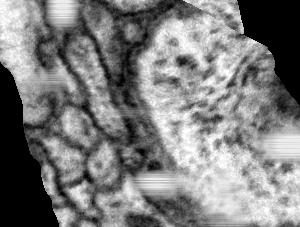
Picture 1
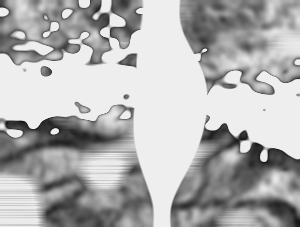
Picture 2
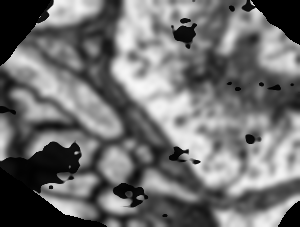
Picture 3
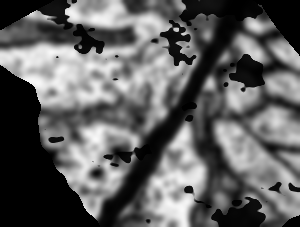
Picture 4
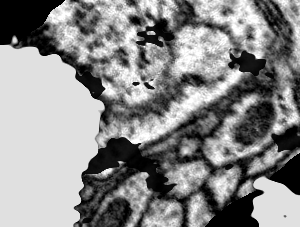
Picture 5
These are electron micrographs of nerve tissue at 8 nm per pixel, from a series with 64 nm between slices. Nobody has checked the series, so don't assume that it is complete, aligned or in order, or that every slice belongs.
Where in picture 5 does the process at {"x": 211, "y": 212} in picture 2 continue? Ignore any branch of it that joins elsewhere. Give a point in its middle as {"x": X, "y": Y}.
{"x": 223, "y": 186}

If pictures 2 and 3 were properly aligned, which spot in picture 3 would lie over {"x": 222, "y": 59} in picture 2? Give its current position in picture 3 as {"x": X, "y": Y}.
{"x": 247, "y": 106}

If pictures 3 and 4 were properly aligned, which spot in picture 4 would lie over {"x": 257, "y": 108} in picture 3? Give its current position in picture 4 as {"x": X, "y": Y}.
{"x": 138, "y": 136}

